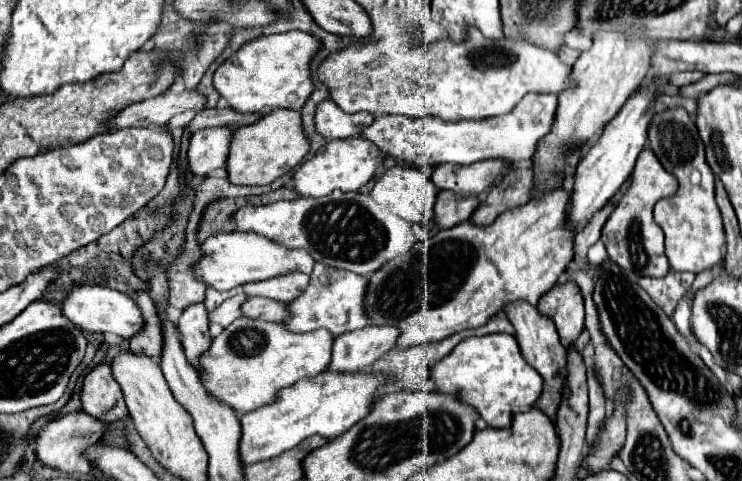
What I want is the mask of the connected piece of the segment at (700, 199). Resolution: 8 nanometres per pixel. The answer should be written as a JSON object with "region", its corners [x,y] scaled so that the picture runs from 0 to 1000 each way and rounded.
{"region":[[[896,227],[880,243],[875,297],[891,343],[915,372],[915,393],[907,410],[883,426],[883,459],[896,484],[896,530],[910,563],[947,568],[974,543],[977,480],[969,430],[964,422],[961,360],[950,335],[950,310],[939,264],[923,227]]]}

